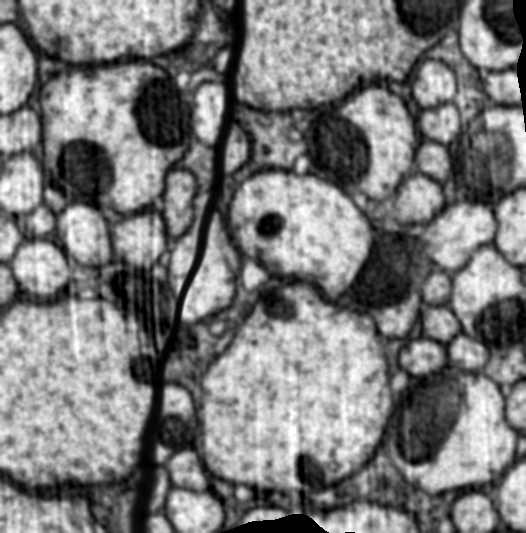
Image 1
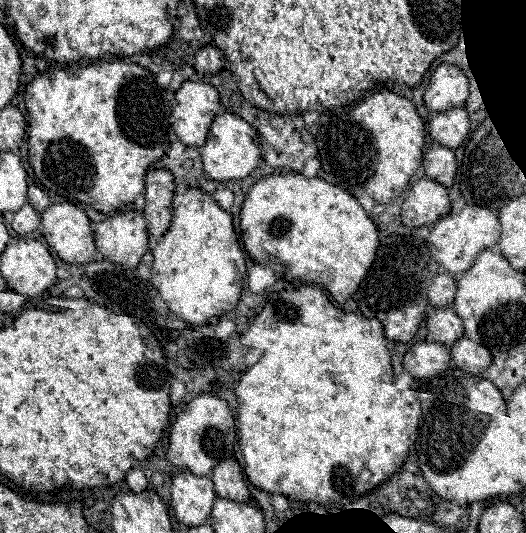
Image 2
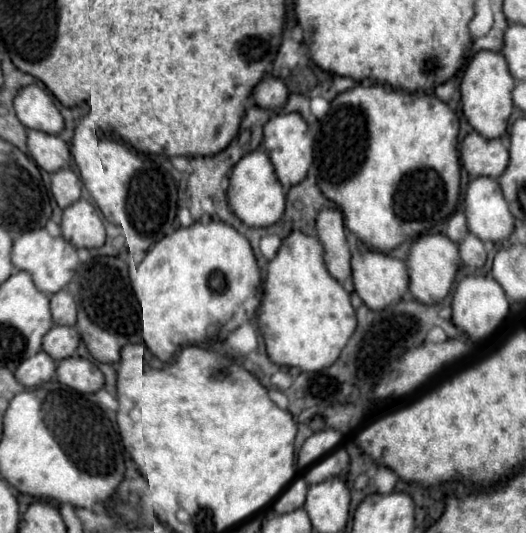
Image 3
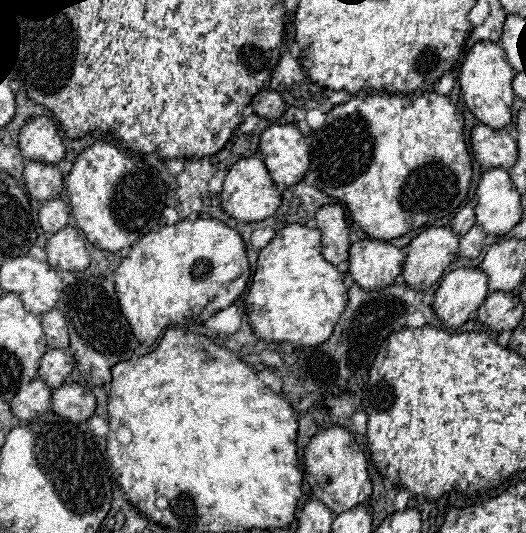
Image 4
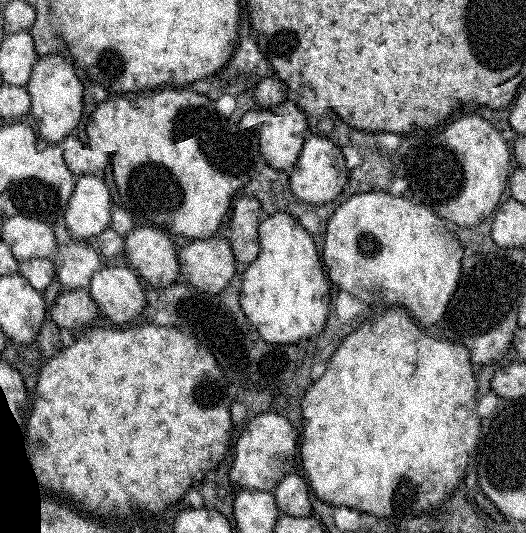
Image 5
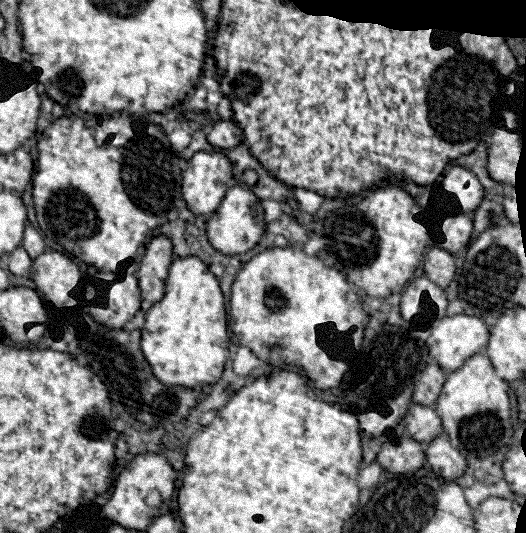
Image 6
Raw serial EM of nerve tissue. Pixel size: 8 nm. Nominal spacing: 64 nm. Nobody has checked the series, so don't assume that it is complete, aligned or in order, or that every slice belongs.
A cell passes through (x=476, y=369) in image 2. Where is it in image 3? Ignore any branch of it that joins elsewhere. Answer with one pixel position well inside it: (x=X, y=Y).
(x=35, y=371)

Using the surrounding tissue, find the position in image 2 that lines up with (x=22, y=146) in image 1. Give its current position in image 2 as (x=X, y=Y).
(x=9, y=144)

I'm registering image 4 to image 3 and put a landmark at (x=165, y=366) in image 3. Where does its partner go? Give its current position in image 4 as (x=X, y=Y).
(x=148, y=350)

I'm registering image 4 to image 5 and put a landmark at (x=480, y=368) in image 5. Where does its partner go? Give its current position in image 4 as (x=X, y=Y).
(x=105, y=389)

